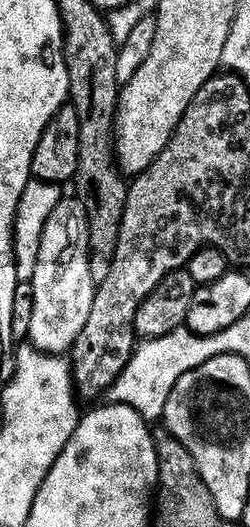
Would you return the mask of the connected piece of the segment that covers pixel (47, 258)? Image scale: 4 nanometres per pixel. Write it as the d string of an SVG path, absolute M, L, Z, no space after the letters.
M62 197L39 236L41 242L33 272L34 310L29 322L30 343L36 349L48 348L52 353L65 354L83 335L99 285L91 264L91 234L93 218L86 202Z

